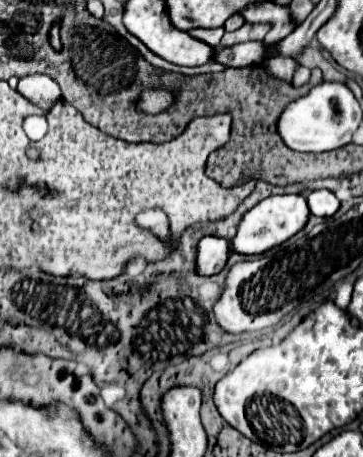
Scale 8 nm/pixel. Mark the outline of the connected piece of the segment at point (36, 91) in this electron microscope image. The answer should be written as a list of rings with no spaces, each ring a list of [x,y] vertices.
[[[29,75],[23,77],[17,85],[17,91],[29,99],[29,103],[41,107],[43,111],[49,111],[57,99],[61,99],[61,89],[53,79],[47,75]]]

